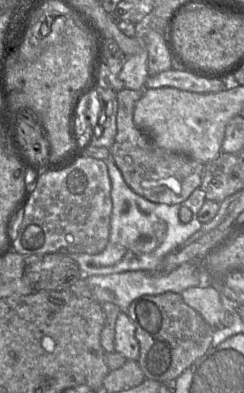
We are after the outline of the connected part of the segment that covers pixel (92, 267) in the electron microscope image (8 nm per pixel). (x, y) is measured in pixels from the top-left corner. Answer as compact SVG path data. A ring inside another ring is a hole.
M111 156L105 160L105 162L111 180L112 199L110 235L107 246L101 253L96 255L75 254L67 250L60 250L59 252L73 259L78 264L82 272L82 278L87 278L94 275L108 275L129 271L157 271L161 261L169 252L183 244L189 237L201 229L203 223L199 221L198 213L206 201L205 193L201 188L197 188L192 192L188 199L179 204L169 205L163 203L154 203L136 194L126 184L120 170L116 166ZM182 207L187 207L192 211L192 219L188 223L182 223L179 219L179 212Z

